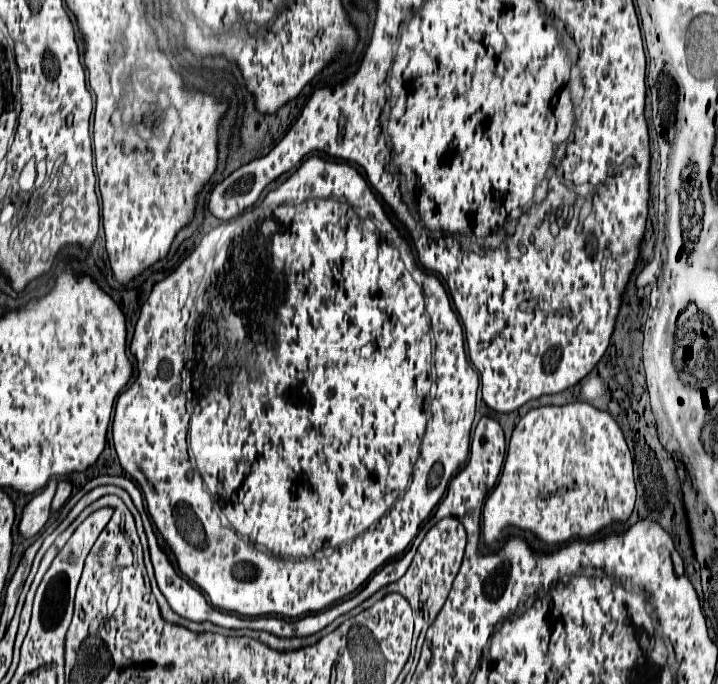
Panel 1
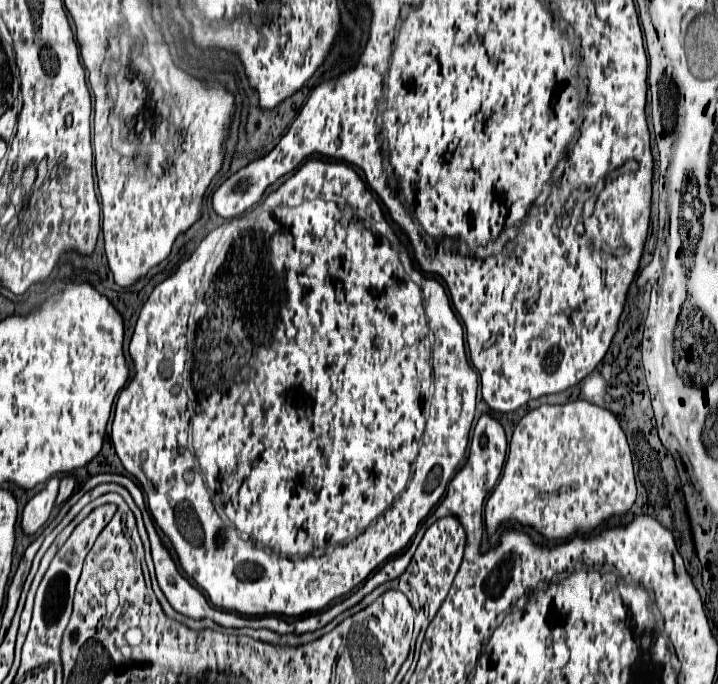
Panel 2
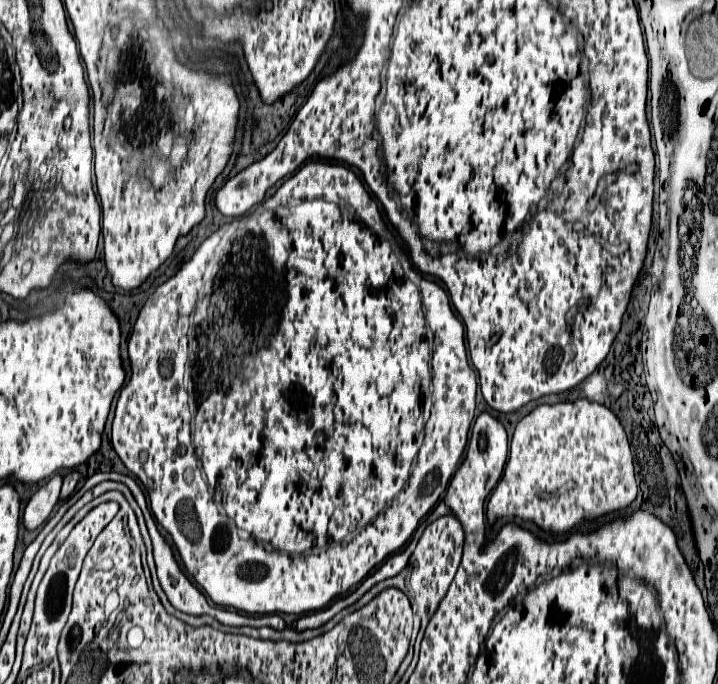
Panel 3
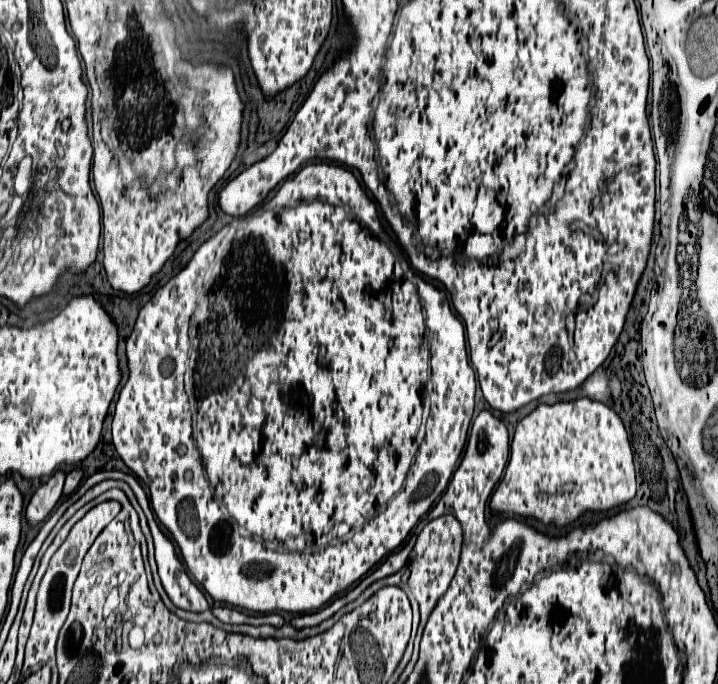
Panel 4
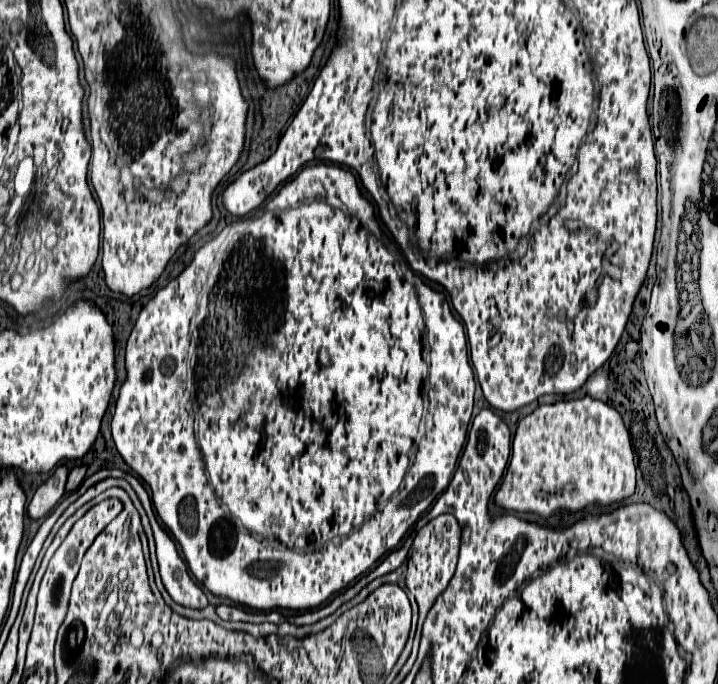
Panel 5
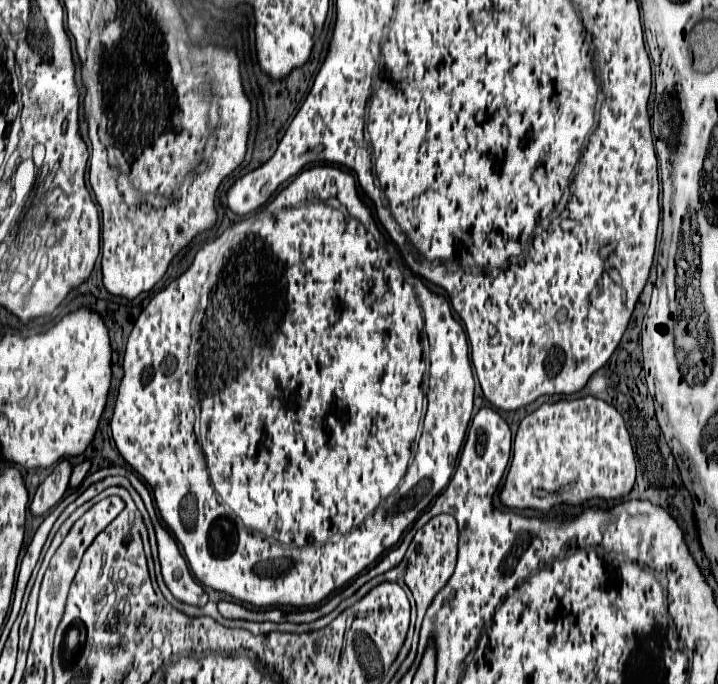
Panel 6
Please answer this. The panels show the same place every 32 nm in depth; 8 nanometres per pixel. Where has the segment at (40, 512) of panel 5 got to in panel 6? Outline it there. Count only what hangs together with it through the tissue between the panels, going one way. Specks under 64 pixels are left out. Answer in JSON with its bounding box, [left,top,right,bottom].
[30,460,74,516]

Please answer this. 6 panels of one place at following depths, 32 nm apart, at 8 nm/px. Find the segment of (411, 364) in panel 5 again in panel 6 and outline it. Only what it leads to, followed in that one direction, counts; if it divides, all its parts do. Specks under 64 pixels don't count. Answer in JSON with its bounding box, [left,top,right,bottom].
[112,166,474,608]

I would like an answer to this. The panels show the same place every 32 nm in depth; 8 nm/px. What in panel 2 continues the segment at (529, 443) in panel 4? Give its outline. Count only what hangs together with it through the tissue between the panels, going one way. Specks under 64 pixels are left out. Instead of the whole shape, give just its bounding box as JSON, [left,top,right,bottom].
[486,400,636,540]

